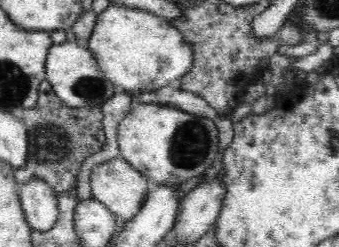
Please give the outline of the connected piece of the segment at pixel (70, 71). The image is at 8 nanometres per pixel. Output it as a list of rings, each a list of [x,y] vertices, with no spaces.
[[[66,41],[63,44],[52,45],[49,48],[47,59],[45,60],[45,74],[47,82],[51,84],[53,94],[58,96],[58,100],[66,106],[74,108],[101,105],[114,96],[119,89],[99,70],[98,63],[95,62],[94,55],[84,44],[77,41]]]

